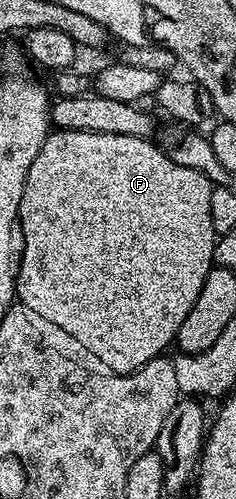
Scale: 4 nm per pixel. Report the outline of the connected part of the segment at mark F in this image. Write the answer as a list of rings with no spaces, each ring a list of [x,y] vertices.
[[[53,130],[48,140],[38,149],[38,157],[34,157],[34,165],[30,165],[30,173],[26,177],[26,189],[22,193],[20,213],[18,216],[19,234],[24,234],[24,256],[19,256],[16,271],[16,299],[26,309],[34,309],[34,313],[46,317],[58,329],[66,329],[70,337],[80,342],[80,346],[102,365],[106,365],[119,375],[127,375],[138,370],[151,359],[161,358],[169,346],[173,346],[182,321],[186,321],[186,313],[198,301],[198,293],[202,293],[202,285],[206,273],[214,265],[216,257],[217,234],[214,221],[210,221],[210,193],[213,183],[202,173],[194,169],[186,169],[186,165],[178,165],[163,150],[155,147],[152,139],[138,137],[122,137],[118,133],[90,133],[89,131]]]

